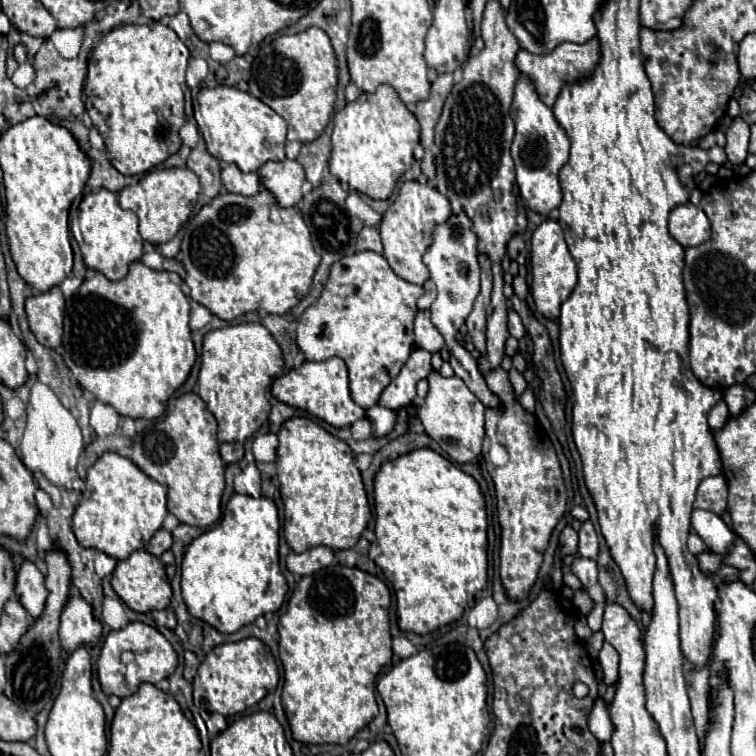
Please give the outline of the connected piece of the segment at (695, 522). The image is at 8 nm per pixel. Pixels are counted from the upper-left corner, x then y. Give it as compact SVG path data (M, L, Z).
M696 508L692 512L692 528L706 542L706 546L714 548L714 546L722 544L722 554L726 554L734 548L736 534L726 526L726 522L718 514L714 514L710 510Z

